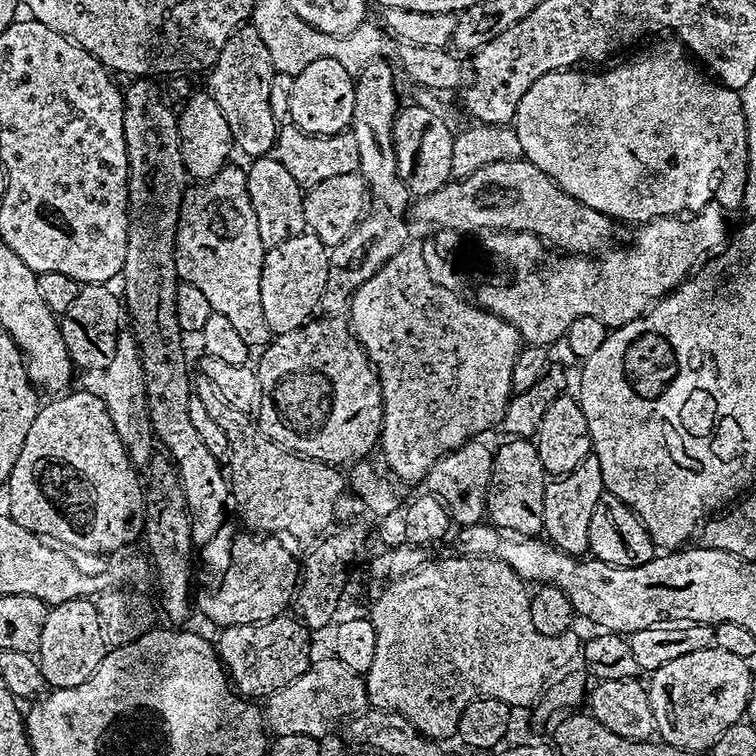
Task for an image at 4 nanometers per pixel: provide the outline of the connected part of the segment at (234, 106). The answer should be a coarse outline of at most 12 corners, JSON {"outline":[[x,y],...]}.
{"outline":[[242,26],[207,73],[207,91],[248,158],[276,147],[270,50]]}

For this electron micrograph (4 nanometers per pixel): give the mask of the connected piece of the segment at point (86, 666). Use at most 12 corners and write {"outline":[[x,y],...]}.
{"outline":[[91,599],[49,607],[38,649],[49,689],[98,670],[104,627]]}

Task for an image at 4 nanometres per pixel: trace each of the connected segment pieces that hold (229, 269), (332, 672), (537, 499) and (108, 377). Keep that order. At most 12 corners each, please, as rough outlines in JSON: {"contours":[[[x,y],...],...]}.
{"contours":[[[247,171],[185,191],[176,274],[248,349],[274,336]],[[315,659],[271,694],[267,727],[321,739],[367,709],[367,681]],[[528,438],[492,453],[487,519],[543,533],[549,477]],[[121,331],[98,395],[133,465],[154,455],[146,380]]]}

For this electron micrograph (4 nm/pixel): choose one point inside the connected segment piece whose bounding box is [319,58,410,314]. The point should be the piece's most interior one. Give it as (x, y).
(383, 231)

